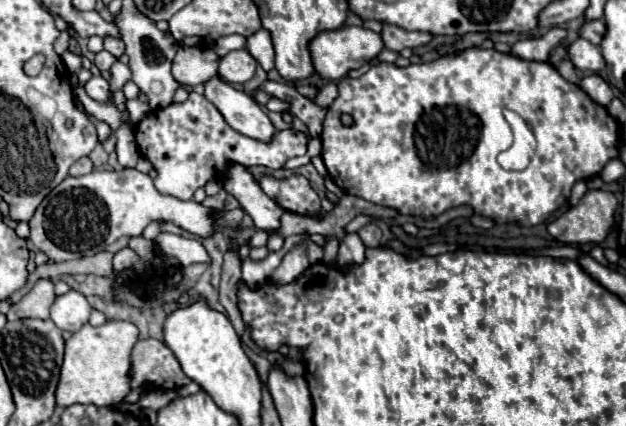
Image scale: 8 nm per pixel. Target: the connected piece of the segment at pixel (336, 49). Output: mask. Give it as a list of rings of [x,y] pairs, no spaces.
[[[340,27],[334,31],[322,31],[320,35],[316,35],[312,39],[312,43],[308,43],[314,71],[322,79],[328,79],[328,81],[338,81],[338,79],[346,77],[348,71],[358,69],[364,63],[376,59],[378,53],[382,51],[382,47],[384,47],[384,43],[382,43],[380,35],[370,29],[364,29],[364,27]]]

